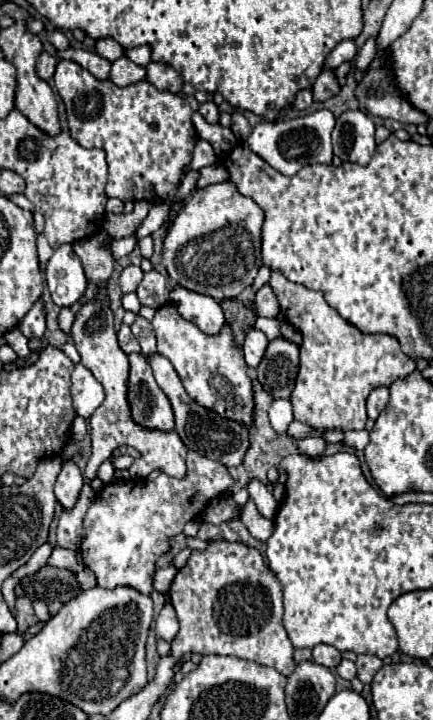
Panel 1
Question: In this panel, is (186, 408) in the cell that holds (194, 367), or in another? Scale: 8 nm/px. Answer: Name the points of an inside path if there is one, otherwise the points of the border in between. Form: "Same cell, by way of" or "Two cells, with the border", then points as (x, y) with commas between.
Two cells, with the border (168, 359), (173, 364), (173, 368), (177, 371), (179, 378), (183, 381), (187, 394), (199, 406), (214, 412)

